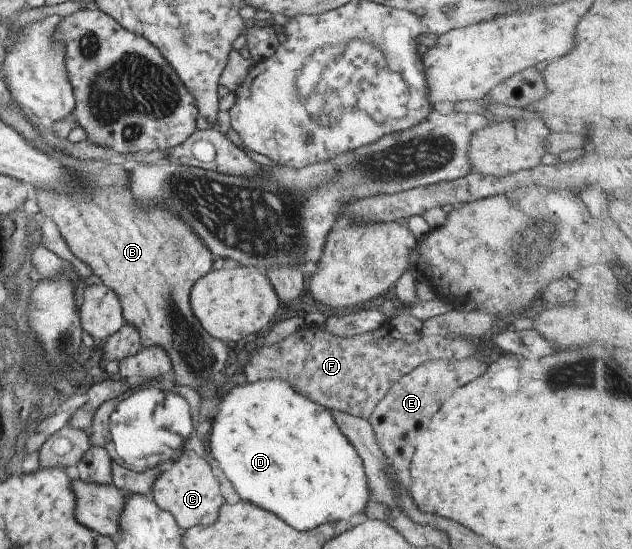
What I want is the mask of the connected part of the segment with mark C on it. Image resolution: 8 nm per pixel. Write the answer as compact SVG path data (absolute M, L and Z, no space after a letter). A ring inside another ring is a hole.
M183 450L178 460L166 464L163 473L151 485L151 500L159 509L171 513L180 529L190 530L193 525L211 525L225 502L219 488L219 479L211 473L209 463L193 451Z

